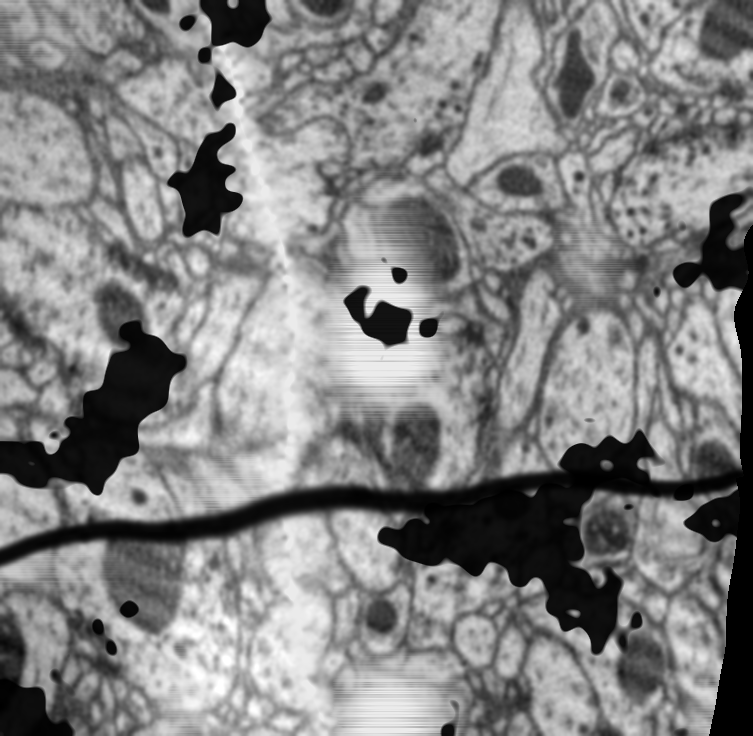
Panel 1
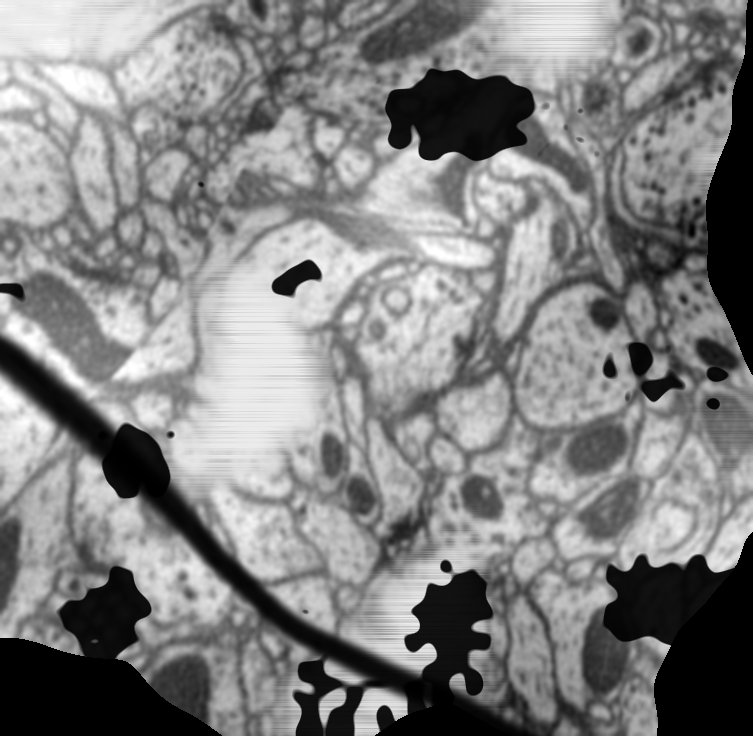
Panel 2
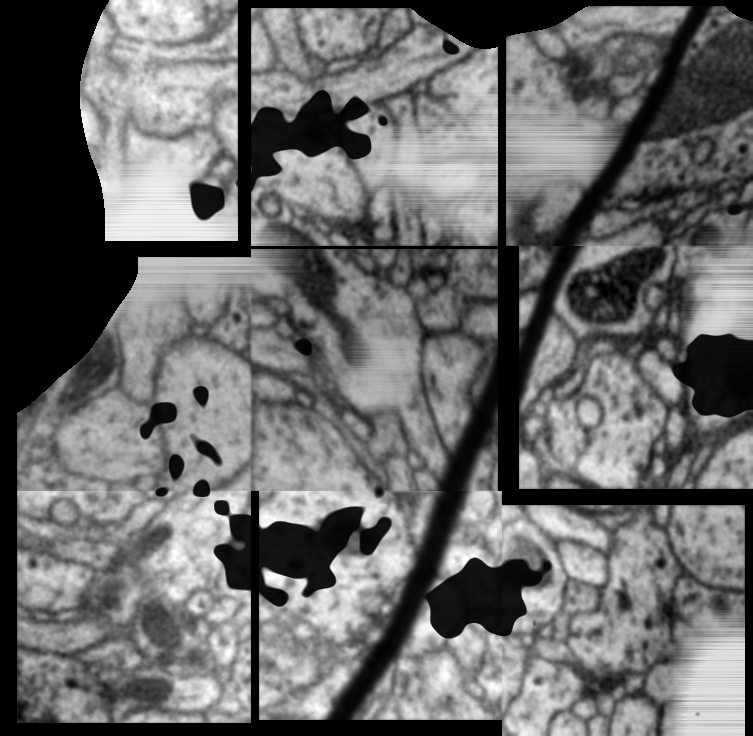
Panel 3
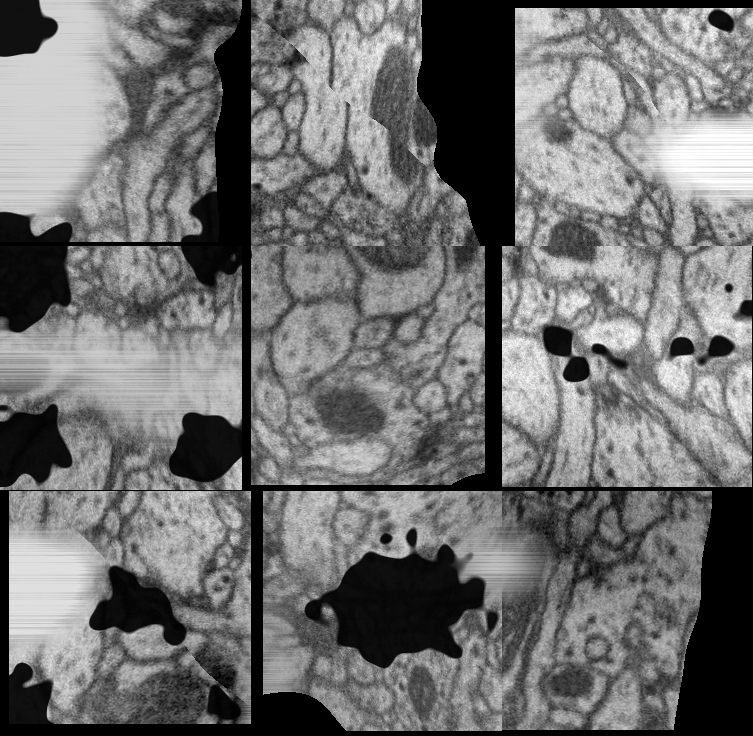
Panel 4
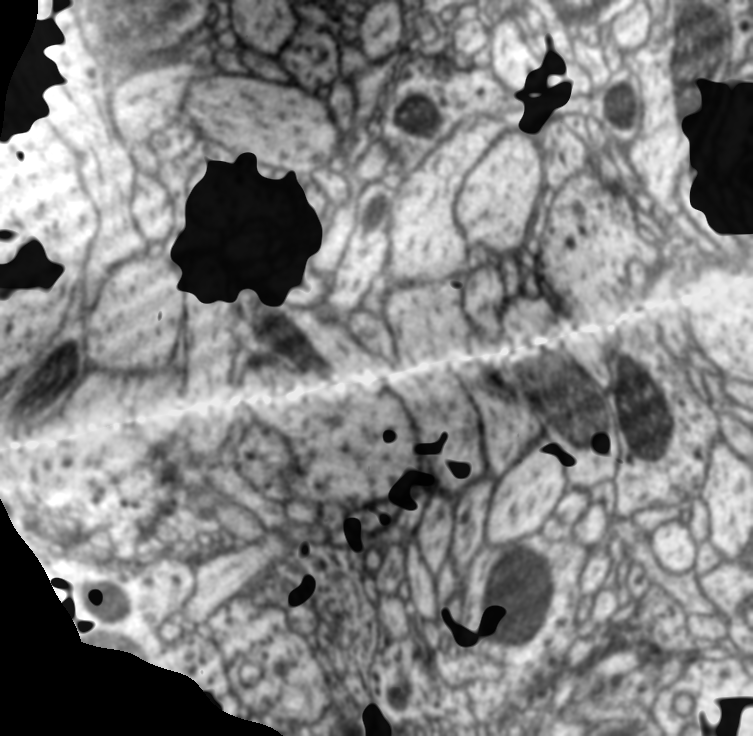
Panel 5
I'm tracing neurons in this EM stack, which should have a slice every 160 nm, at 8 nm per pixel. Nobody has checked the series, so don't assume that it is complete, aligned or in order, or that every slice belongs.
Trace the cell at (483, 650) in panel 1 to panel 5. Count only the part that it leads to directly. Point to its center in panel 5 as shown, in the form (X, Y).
(678, 550)

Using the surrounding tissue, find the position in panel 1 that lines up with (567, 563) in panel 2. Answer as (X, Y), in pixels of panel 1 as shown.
(590, 559)

